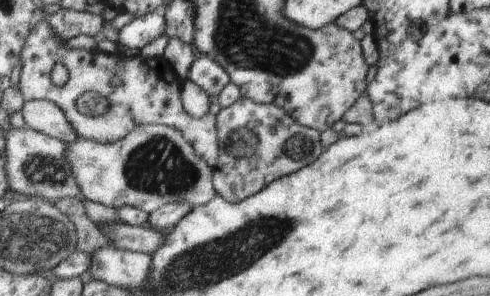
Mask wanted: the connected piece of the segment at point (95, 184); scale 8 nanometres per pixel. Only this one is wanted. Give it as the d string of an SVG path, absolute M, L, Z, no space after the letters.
M142 124L134 127L126 137L113 143L97 143L88 138L68 143L68 163L82 191L82 199L108 207L134 207L146 214L153 213L164 205L186 201L190 207L199 207L210 202L217 194L213 187L213 169L198 157L192 145L184 139L178 129L164 124Z

